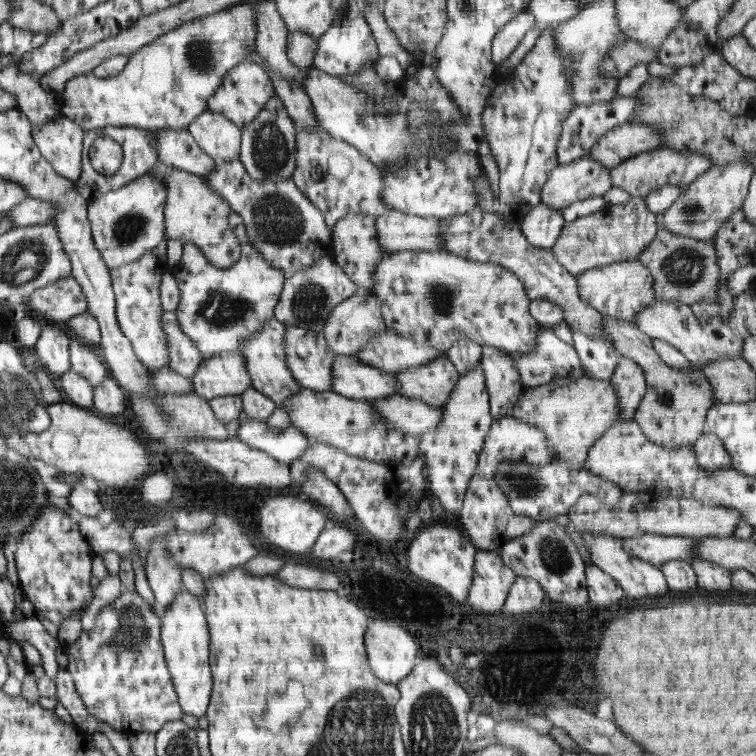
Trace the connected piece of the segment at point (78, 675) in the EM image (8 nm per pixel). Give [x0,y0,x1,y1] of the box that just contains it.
[64,588,184,734]

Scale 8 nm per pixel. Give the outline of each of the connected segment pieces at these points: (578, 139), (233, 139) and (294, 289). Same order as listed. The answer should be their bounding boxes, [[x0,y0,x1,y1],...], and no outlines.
[[557,95,638,165],[188,110,242,160],[275,256,360,333]]

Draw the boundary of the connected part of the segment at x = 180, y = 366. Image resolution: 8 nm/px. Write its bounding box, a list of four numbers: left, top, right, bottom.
[162,310,205,378]

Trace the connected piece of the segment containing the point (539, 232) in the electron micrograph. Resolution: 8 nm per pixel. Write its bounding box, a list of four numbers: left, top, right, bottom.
[520,203,565,249]

